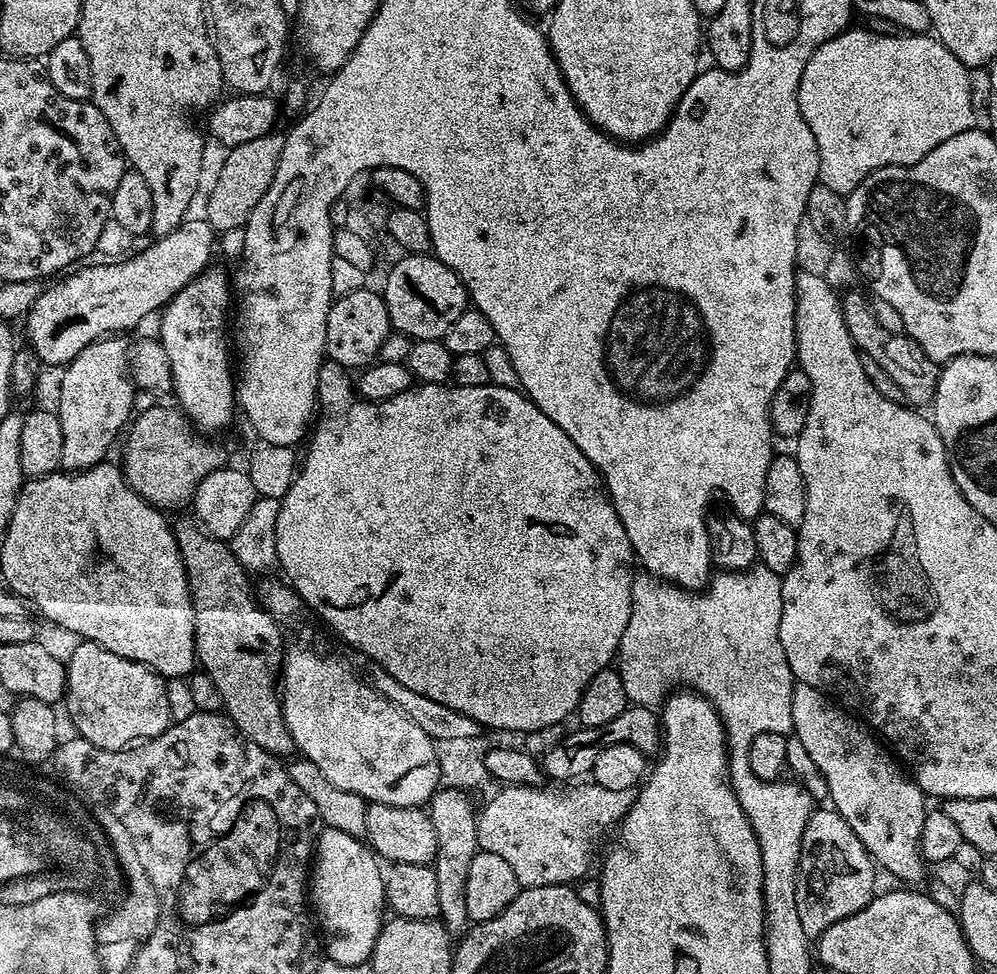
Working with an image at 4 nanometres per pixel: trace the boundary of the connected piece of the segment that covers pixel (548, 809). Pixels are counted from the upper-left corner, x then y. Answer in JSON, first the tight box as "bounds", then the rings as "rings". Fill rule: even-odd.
{"bounds":[477,782,639,886],"rings":[[[578,782],[561,787],[562,790],[546,790],[539,785],[507,785],[477,815],[479,849],[498,854],[514,869],[520,886],[560,885],[582,880],[589,872],[590,856],[596,839],[608,826],[615,827],[637,801],[639,789],[607,790],[591,782]]]}

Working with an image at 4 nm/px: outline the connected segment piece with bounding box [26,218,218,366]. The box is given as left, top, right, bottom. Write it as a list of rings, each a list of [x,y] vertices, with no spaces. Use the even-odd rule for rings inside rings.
[[[189,218],[170,234],[156,236],[153,244],[146,245],[140,253],[137,251],[119,262],[100,262],[104,264],[92,264],[89,268],[77,267],[60,278],[65,278],[65,280],[57,279],[52,282],[57,282],[57,284],[52,284],[49,288],[45,287],[40,297],[32,304],[32,309],[28,311],[26,317],[29,340],[27,343],[36,353],[41,365],[66,366],[95,340],[102,340],[105,336],[124,334],[127,333],[127,328],[138,327],[151,312],[159,313],[164,305],[171,302],[178,294],[178,290],[185,288],[195,276],[205,271],[213,263],[212,252],[214,256],[214,249],[218,244],[218,233],[216,229],[208,225],[207,219],[199,219]]]

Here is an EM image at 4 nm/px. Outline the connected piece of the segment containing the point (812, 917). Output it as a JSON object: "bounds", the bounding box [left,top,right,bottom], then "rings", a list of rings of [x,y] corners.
{"bounds":[794,807,878,938],"rings":[[[817,807],[806,822],[806,830],[802,834],[802,850],[798,858],[798,882],[794,894],[794,898],[798,901],[798,919],[802,921],[802,930],[806,930],[808,937],[818,938],[823,932],[830,930],[834,922],[842,922],[842,918],[850,918],[858,914],[858,910],[866,907],[877,891],[876,872],[878,873],[877,865],[866,850],[866,846],[862,846],[858,834],[854,834],[854,830],[850,830],[846,821],[831,807]]]}

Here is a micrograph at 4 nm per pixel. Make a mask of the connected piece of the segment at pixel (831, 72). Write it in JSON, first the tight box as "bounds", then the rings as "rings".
{"bounds":[798,27,977,197],"rings":[[[849,27],[846,32],[839,32],[834,38],[822,42],[818,50],[806,62],[806,70],[802,70],[802,82],[798,90],[798,102],[802,110],[802,118],[806,118],[806,126],[810,126],[810,134],[814,134],[814,142],[818,142],[818,162],[820,163],[819,183],[825,184],[830,190],[836,191],[840,196],[847,197],[848,193],[860,185],[874,170],[894,166],[895,164],[913,164],[934,146],[942,146],[946,138],[954,138],[954,134],[962,134],[962,130],[970,130],[977,123],[976,112],[972,109],[972,84],[968,81],[969,69],[964,67],[941,40],[932,34],[894,34],[898,36],[883,36],[880,32],[867,32],[864,28]]]}

